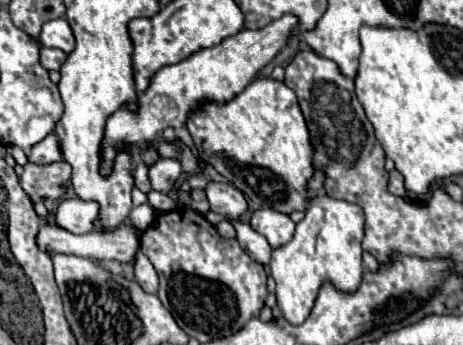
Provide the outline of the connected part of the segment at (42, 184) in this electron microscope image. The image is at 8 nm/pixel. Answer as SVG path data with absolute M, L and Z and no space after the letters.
M63 159L55 161L53 165L33 165L27 161L23 169L25 171L19 177L19 183L31 201L61 199L71 181L71 165Z

